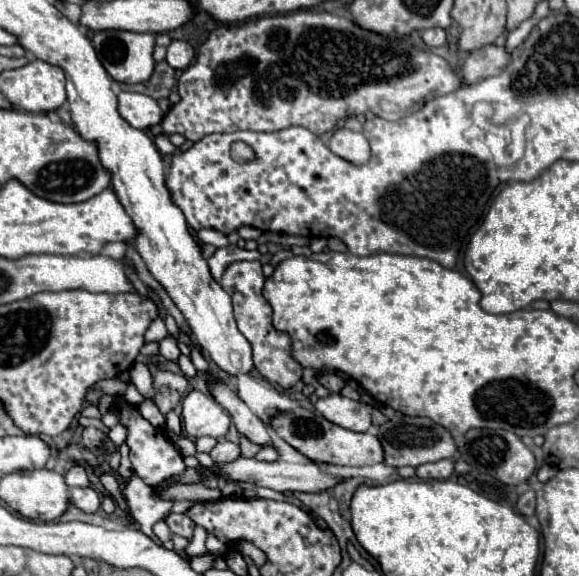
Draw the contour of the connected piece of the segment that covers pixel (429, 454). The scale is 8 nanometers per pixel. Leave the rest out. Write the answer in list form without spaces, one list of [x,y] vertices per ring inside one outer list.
[[[398,418],[398,420],[388,420],[386,424],[380,426],[378,440],[384,448],[384,464],[400,468],[400,466],[420,466],[426,462],[438,462],[442,458],[452,458],[456,452],[454,440],[444,430],[444,426],[434,424],[430,418]]]

